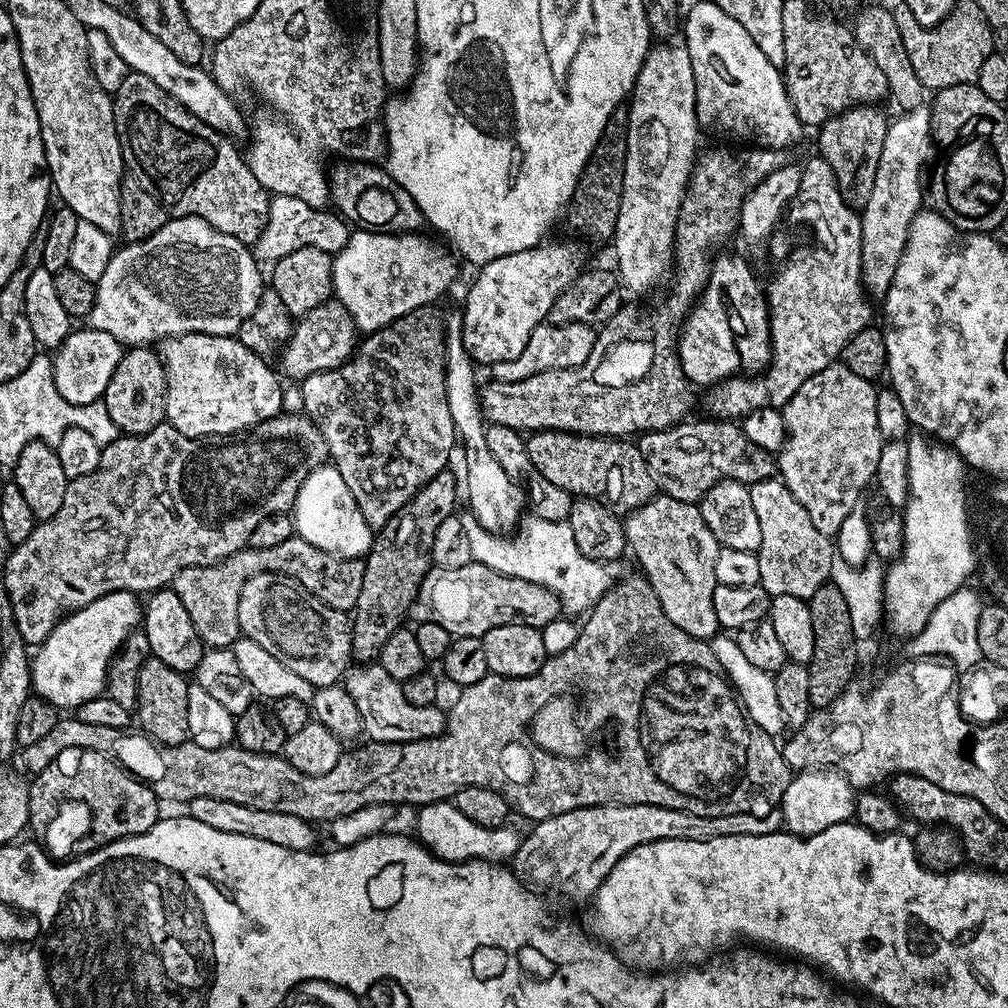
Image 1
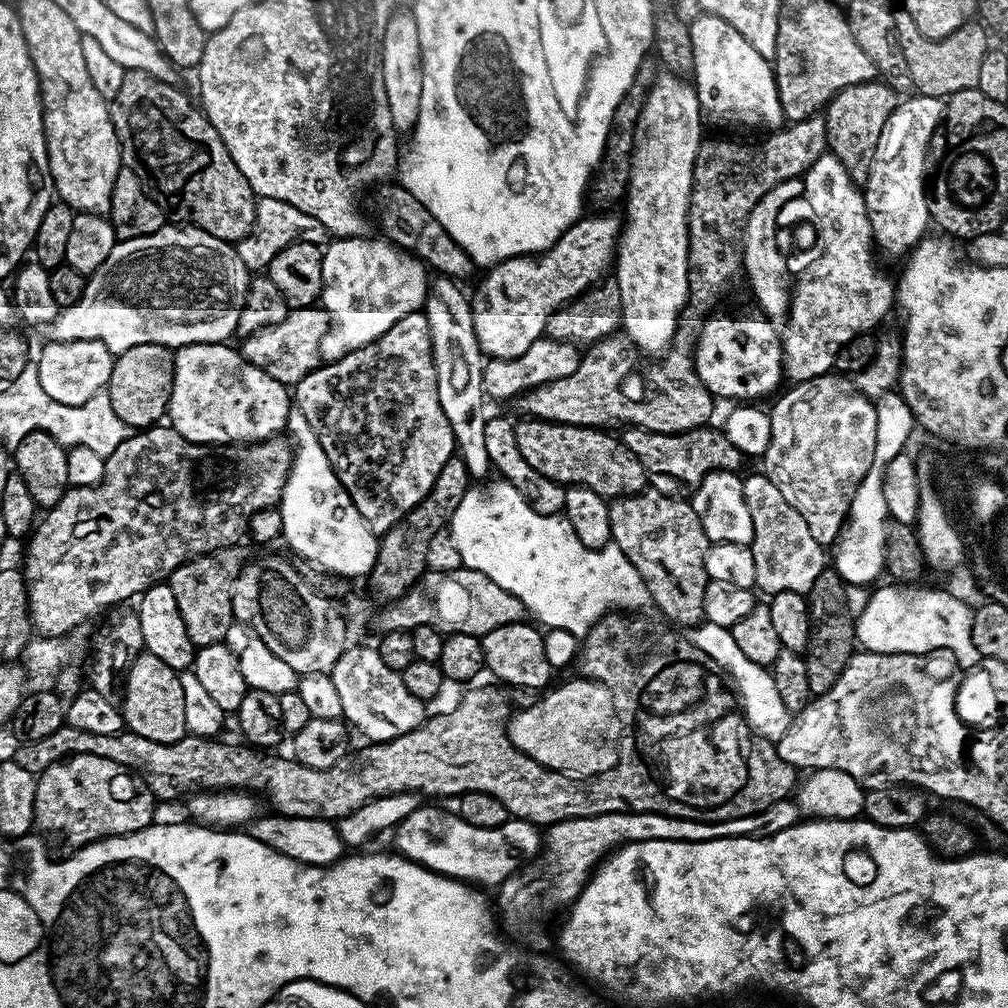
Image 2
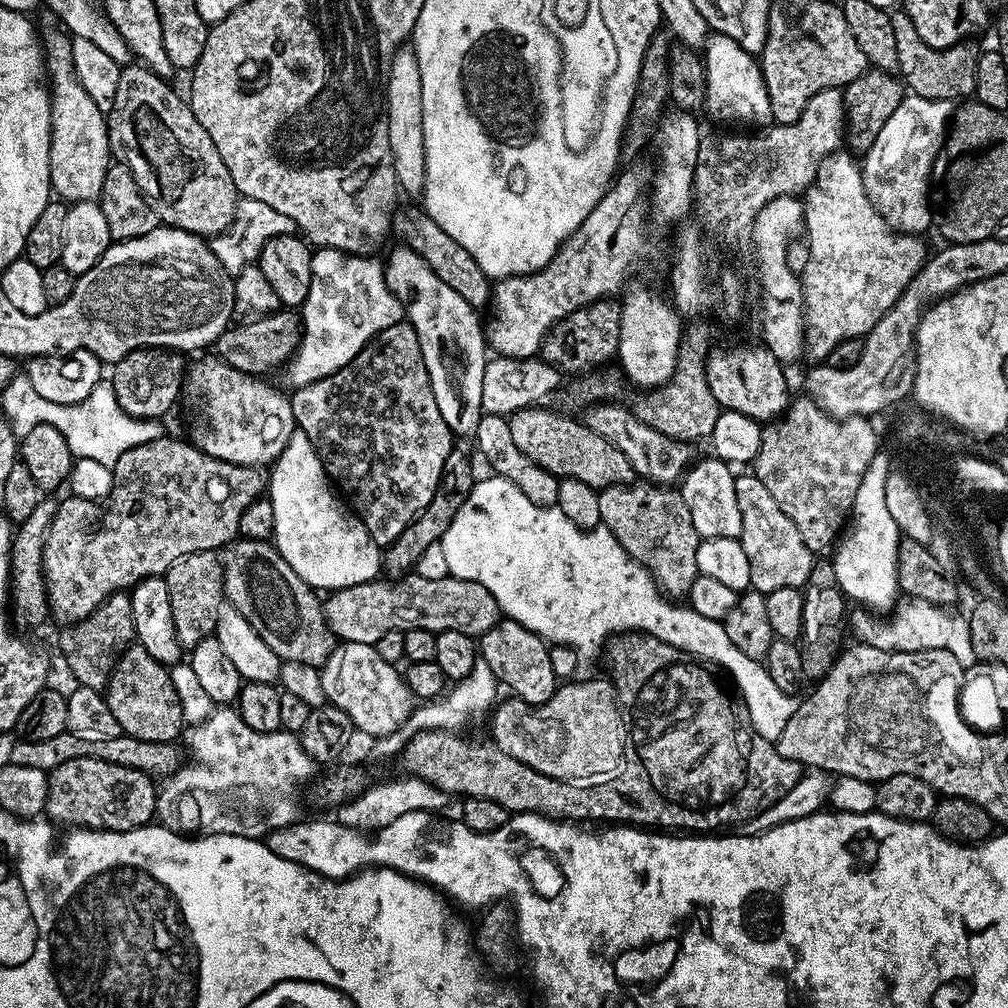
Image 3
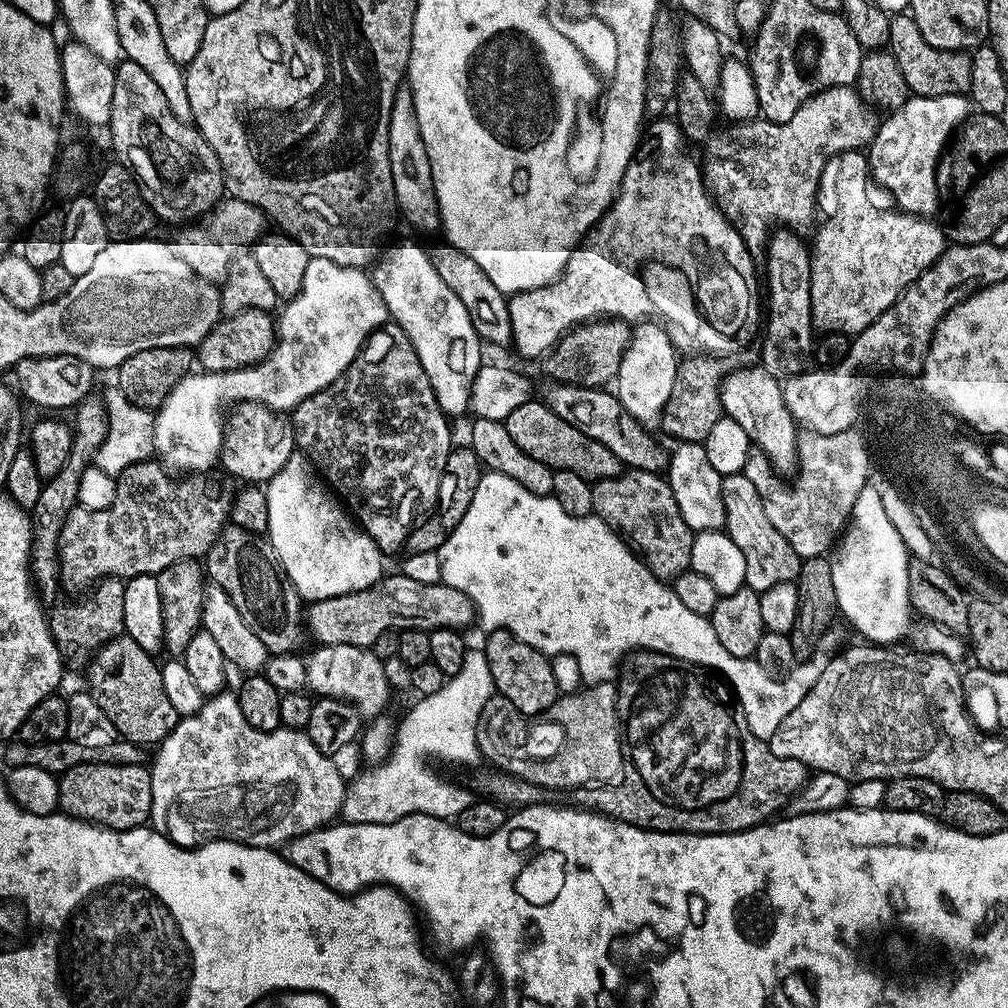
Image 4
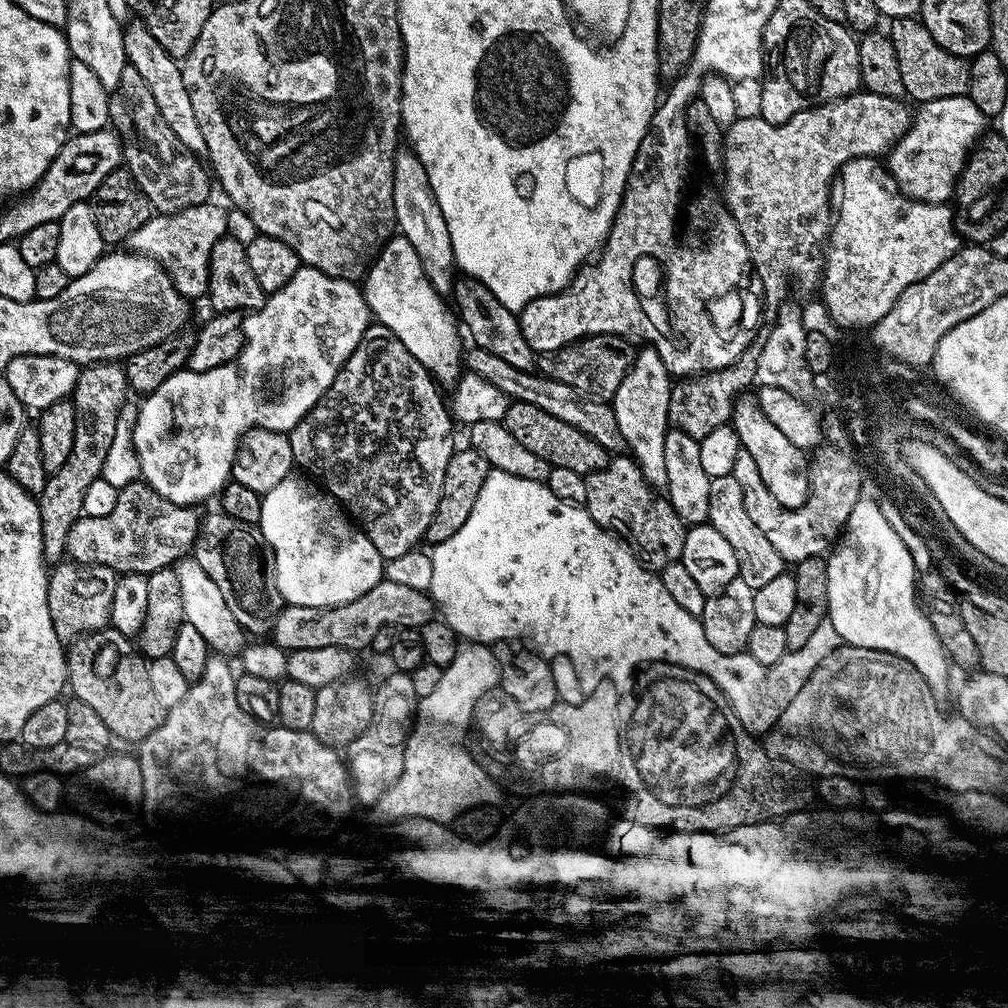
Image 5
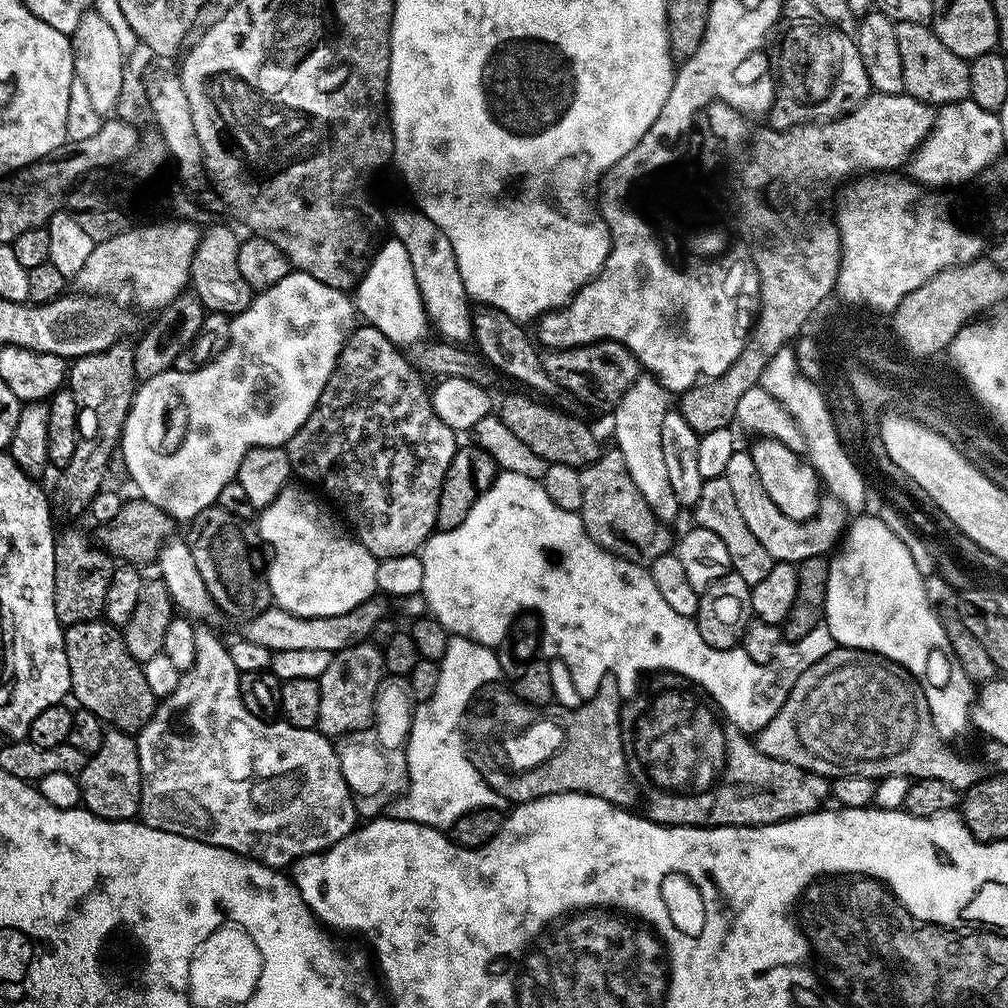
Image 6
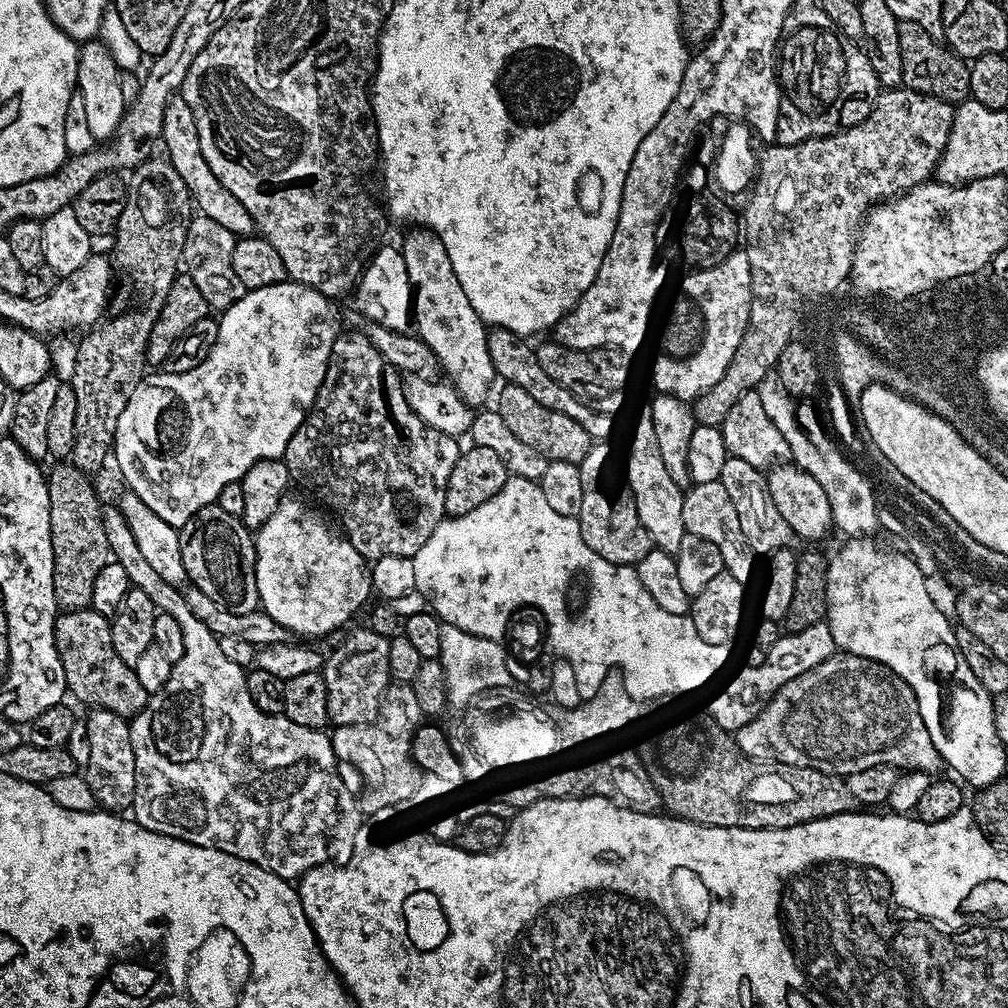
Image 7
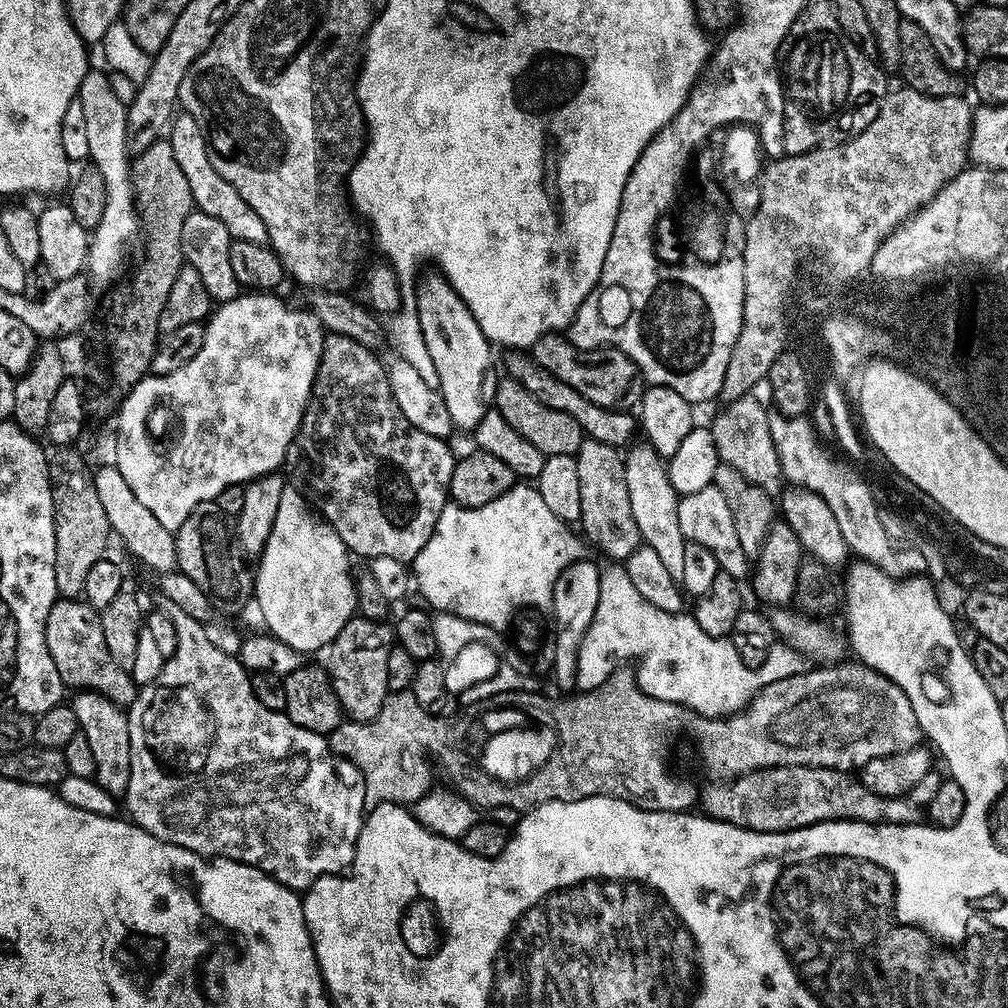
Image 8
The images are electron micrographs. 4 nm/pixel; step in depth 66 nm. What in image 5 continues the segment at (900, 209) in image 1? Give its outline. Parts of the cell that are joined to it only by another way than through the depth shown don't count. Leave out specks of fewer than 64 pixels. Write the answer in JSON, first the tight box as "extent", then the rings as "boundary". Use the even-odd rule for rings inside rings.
{"extent":[886,96,986,204],"boundary":[[[968,96],[923,101],[915,109],[906,134],[886,156],[886,167],[896,181],[897,188],[904,195],[921,200],[924,204],[951,201],[954,181],[964,169],[964,161],[985,135],[984,124],[986,118],[982,110],[978,110]]]}

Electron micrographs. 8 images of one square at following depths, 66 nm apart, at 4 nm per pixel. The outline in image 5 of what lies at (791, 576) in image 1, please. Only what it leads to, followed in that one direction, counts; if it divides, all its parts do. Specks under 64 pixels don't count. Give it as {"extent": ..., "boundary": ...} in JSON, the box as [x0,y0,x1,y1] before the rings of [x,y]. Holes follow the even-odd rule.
{"extent":[707,476,790,590],"boundary":[[[713,476],[710,479],[710,510],[707,523],[711,524],[718,533],[730,542],[735,557],[740,567],[739,575],[742,580],[752,587],[752,590],[765,588],[770,582],[776,582],[778,578],[789,575],[790,564],[770,546],[770,538],[750,522],[750,514],[746,514],[746,502],[742,498],[742,486],[731,476]]]}

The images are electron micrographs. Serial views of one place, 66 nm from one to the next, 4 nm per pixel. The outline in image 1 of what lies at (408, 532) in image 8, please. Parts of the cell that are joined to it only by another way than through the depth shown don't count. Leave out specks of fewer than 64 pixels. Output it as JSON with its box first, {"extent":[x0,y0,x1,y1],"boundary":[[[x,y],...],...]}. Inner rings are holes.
{"extent":[299,306,458,530],"boundary":[[[432,306],[410,310],[410,314],[365,335],[345,364],[329,372],[310,374],[299,385],[303,411],[320,428],[331,463],[338,474],[342,474],[346,486],[350,486],[350,494],[354,494],[362,518],[366,518],[373,530],[379,530],[398,509],[406,506],[412,495],[426,486],[434,474],[449,467],[452,447],[458,444],[444,385],[446,324],[436,310]]]}

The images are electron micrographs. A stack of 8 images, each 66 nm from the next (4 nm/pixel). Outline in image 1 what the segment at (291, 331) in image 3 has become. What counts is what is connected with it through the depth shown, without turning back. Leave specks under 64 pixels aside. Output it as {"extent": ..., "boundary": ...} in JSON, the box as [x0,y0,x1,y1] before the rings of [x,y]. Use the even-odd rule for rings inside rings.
{"extent":[278,299,358,382],"boundary":[[[329,299],[295,321],[292,336],[278,356],[279,371],[285,377],[288,375],[290,379],[296,380],[295,382],[303,382],[310,374],[329,372],[332,368],[345,364],[357,344],[358,329],[351,314],[341,306],[339,300]]]}

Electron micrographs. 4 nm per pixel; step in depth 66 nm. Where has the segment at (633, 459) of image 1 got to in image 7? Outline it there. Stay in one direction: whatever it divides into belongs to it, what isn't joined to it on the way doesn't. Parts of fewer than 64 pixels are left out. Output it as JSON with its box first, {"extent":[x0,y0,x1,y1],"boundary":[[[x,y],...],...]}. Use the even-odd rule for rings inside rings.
{"extent":[494,383,594,465],"boundary":[[[505,383],[503,387],[494,408],[502,414],[506,426],[520,441],[534,446],[534,450],[538,450],[538,454],[542,454],[546,459],[558,462],[579,465],[582,458],[590,454],[594,441],[590,434],[586,434],[586,430],[582,430],[582,426],[578,426],[578,422],[574,422],[574,418],[566,418],[566,414],[557,414],[554,410],[541,406],[539,402],[534,402],[534,397],[526,394],[522,386]]]}

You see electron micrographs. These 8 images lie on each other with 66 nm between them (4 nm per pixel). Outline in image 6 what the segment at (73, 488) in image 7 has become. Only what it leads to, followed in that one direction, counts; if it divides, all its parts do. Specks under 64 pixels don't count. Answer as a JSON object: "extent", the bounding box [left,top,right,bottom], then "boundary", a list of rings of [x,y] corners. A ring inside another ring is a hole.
{"extent":[54,528,114,626],"boundary":[[[68,528],[57,535],[54,550],[54,614],[58,614],[58,622],[62,626],[95,620],[103,613],[114,560],[103,547],[93,544],[88,541],[86,533],[76,528]]]}

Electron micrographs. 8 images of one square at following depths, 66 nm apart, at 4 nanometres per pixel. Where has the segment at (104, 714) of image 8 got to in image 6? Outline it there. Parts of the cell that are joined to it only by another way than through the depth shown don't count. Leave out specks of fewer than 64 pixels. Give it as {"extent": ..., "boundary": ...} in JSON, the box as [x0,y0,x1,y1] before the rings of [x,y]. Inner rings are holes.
{"extent":[79,730,142,820],"boundary":[[[108,730],[97,752],[87,757],[79,774],[80,799],[83,807],[103,820],[136,820],[140,815],[142,774],[136,741],[127,732]]]}

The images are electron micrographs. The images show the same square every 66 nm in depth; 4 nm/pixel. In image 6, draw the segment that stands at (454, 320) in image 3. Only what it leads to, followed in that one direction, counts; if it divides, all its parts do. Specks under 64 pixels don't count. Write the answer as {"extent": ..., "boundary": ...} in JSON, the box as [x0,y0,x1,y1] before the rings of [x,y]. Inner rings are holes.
{"extent":[354,238,429,346],"boundary":[[[388,238],[373,251],[368,269],[364,277],[354,289],[356,311],[364,316],[371,327],[382,330],[386,338],[397,346],[409,346],[423,341],[429,335],[428,315],[422,302],[422,294],[418,290],[418,282],[414,282],[414,270],[410,266],[410,254],[406,254],[406,246],[395,238]]]}

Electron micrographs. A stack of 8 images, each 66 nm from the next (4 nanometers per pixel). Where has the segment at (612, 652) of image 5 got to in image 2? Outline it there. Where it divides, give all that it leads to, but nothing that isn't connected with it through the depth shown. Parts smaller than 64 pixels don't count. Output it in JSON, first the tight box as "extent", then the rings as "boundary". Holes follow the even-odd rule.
{"extent":[450,478,794,742],"boundary":[[[503,478],[497,481],[489,488],[469,486],[466,494],[462,494],[462,502],[458,502],[458,510],[454,510],[452,515],[450,535],[463,567],[486,574],[490,582],[498,582],[502,590],[514,594],[533,621],[547,629],[561,628],[577,638],[587,636],[593,626],[617,610],[636,614],[649,607],[646,582],[642,582],[638,570],[620,548],[611,542],[602,548],[582,546],[578,534],[574,534],[570,522],[563,515],[538,514],[513,484]],[[704,622],[693,627],[691,632],[692,644],[698,646],[698,650],[710,654],[710,658],[714,658],[714,662],[718,662],[718,666],[722,666],[722,670],[728,673],[740,697],[740,707],[744,709],[744,717],[748,719],[753,733],[761,740],[773,742],[780,740],[782,734],[786,734],[786,730],[792,725],[794,716],[782,703],[782,698],[778,694],[778,686],[774,686],[771,671],[763,664],[750,662],[750,658],[742,654],[738,642],[734,642],[731,631],[727,628]]]}

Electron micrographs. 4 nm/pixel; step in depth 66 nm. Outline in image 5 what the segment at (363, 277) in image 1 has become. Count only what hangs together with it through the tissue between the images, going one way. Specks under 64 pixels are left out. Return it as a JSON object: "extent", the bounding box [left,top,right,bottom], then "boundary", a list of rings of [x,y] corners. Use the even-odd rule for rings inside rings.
{"extent":[132,266,369,507],"boundary":[[[311,266],[300,267],[294,274],[294,278],[290,278],[290,282],[286,282],[286,286],[282,286],[282,290],[271,293],[265,299],[263,306],[249,311],[243,317],[244,345],[240,347],[240,353],[234,359],[214,370],[206,370],[205,372],[190,372],[187,370],[175,372],[173,376],[166,378],[166,382],[162,382],[162,386],[158,386],[153,392],[147,393],[141,399],[144,401],[139,401],[137,422],[133,428],[132,447],[135,448],[135,454],[140,463],[140,475],[143,483],[149,484],[159,496],[174,502],[175,505],[180,507],[200,506],[203,500],[210,499],[212,495],[213,499],[223,489],[224,485],[229,483],[232,463],[236,457],[236,447],[240,445],[240,437],[249,432],[251,428],[265,428],[271,432],[287,434],[292,431],[294,426],[298,426],[300,419],[318,403],[322,394],[326,394],[326,390],[332,385],[336,375],[340,373],[342,365],[350,358],[353,350],[360,345],[360,340],[363,338],[364,331],[367,330],[369,323],[368,304],[364,301],[364,293],[359,283],[327,276],[322,274],[322,270]]]}

